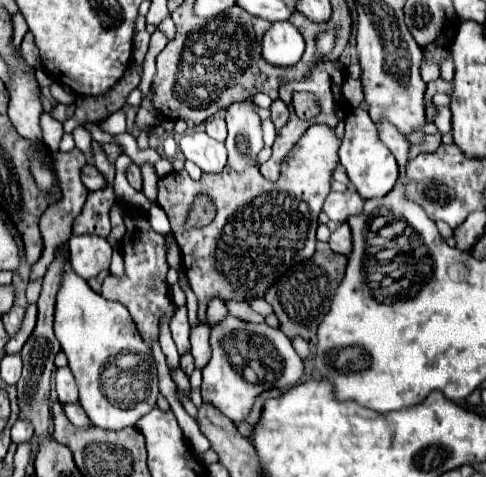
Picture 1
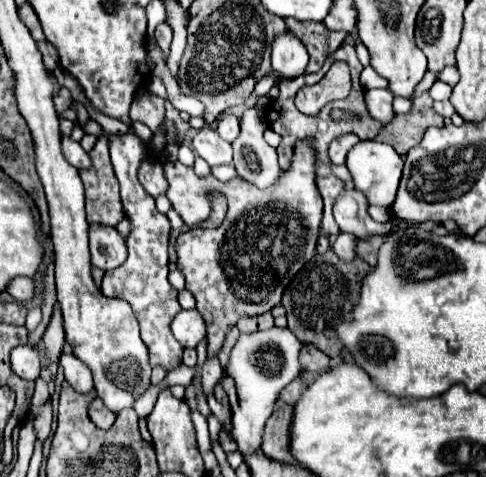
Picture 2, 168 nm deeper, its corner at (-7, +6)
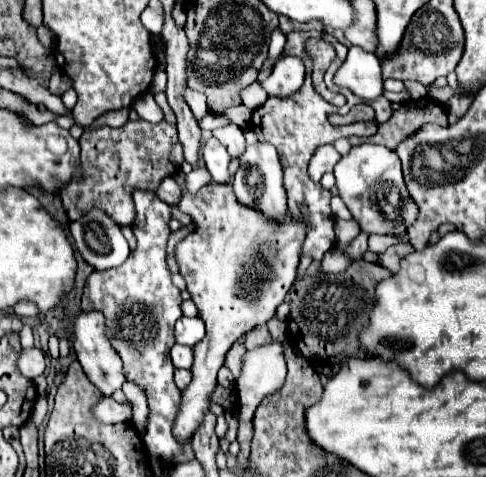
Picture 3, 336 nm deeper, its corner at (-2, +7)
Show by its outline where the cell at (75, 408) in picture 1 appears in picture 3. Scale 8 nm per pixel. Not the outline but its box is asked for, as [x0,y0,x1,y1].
[93,398,131,424]

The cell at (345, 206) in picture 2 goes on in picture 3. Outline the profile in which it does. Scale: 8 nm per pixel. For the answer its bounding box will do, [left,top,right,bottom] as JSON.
[347,232,369,260]

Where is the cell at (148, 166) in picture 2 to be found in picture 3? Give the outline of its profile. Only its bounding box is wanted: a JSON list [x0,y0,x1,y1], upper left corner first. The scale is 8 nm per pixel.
[155,178,181,204]

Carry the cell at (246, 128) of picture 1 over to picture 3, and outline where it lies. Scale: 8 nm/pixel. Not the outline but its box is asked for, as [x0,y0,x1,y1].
[233,142,287,220]

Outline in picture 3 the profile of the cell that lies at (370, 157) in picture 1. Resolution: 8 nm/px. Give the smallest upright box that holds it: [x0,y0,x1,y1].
[335,144,415,234]

